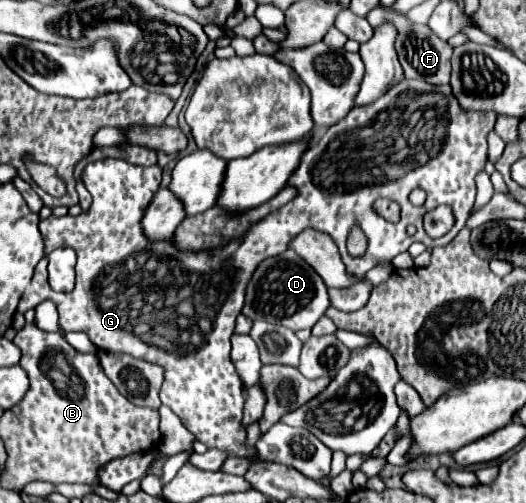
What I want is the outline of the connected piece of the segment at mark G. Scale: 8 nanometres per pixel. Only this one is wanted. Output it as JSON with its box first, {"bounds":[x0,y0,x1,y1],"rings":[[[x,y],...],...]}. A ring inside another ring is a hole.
{"bounds":[17,80,497,456],"rings":[[[403,80],[403,82],[399,82],[399,86],[395,86],[395,90],[389,90],[387,94],[383,94],[383,98],[379,98],[379,102],[373,102],[371,106],[363,106],[363,108],[353,108],[341,122],[337,122],[335,126],[327,128],[327,132],[319,138],[319,142],[315,142],[315,146],[311,146],[311,148],[307,150],[307,154],[303,154],[301,164],[299,164],[299,170],[295,170],[295,174],[291,176],[291,182],[289,182],[291,186],[297,188],[297,196],[295,196],[289,204],[285,204],[283,208],[271,212],[271,214],[269,214],[267,218],[263,218],[261,222],[253,224],[241,238],[233,238],[231,242],[227,242],[225,246],[217,246],[215,250],[183,252],[183,250],[177,250],[173,244],[169,246],[171,240],[167,240],[167,244],[161,246],[161,252],[157,252],[157,254],[161,254],[161,260],[157,260],[157,262],[125,262],[125,260],[131,260],[131,258],[137,258],[137,256],[141,256],[141,254],[149,254],[149,252],[153,254],[155,248],[159,250],[159,246],[151,246],[151,240],[145,236],[143,226],[141,226],[141,218],[143,218],[147,206],[151,204],[155,192],[159,190],[159,184],[161,184],[161,168],[159,168],[157,164],[155,164],[155,166],[149,166],[149,168],[143,168],[143,166],[131,166],[129,162],[123,162],[123,160],[99,160],[99,162],[95,162],[95,164],[87,164],[85,170],[89,170],[89,178],[85,176],[83,182],[85,182],[87,190],[89,190],[91,196],[93,196],[93,202],[91,202],[91,206],[89,206],[89,210],[81,212],[79,216],[63,216],[63,218],[57,218],[57,216],[51,214],[49,218],[45,218],[45,220],[39,222],[39,230],[41,230],[41,236],[43,236],[43,240],[45,240],[45,254],[51,254],[55,248],[63,248],[63,246],[69,246],[69,248],[73,248],[73,250],[77,252],[77,284],[75,284],[75,290],[73,290],[73,292],[67,292],[67,294],[63,294],[63,292],[53,292],[51,286],[49,286],[49,282],[47,282],[47,260],[41,260],[41,262],[37,264],[37,268],[35,268],[35,276],[33,276],[31,284],[29,284],[27,290],[23,292],[23,298],[21,298],[17,310],[19,310],[19,312],[27,312],[29,308],[35,308],[35,306],[41,304],[43,300],[51,300],[51,302],[55,302],[55,306],[57,306],[57,310],[59,310],[59,326],[61,326],[63,332],[85,332],[85,334],[89,336],[89,340],[91,340],[99,350],[125,352],[125,354],[131,354],[131,356],[135,356],[135,358],[143,358],[143,360],[147,360],[147,362],[155,362],[155,364],[163,366],[163,368],[165,368],[165,382],[163,382],[163,386],[161,386],[159,398],[161,398],[161,402],[163,402],[165,406],[169,406],[169,408],[181,418],[183,426],[185,426],[189,432],[193,432],[193,434],[197,436],[197,440],[201,440],[201,442],[207,444],[209,448],[231,450],[231,456],[251,456],[251,454],[255,454],[255,448],[247,448],[247,446],[243,446],[243,444],[245,444],[245,428],[241,426],[241,418],[243,418],[243,402],[245,402],[245,384],[243,384],[241,376],[237,374],[237,370],[235,370],[235,366],[233,366],[233,362],[231,362],[231,356],[229,356],[229,352],[231,352],[231,342],[229,342],[229,338],[231,338],[233,330],[235,330],[235,318],[239,316],[239,312],[241,312],[241,308],[243,308],[243,302],[245,302],[245,290],[247,290],[247,284],[249,284],[251,274],[255,272],[255,268],[257,268],[263,260],[267,260],[267,258],[271,258],[271,256],[277,256],[277,254],[281,254],[281,252],[285,252],[285,250],[289,248],[289,242],[291,242],[299,232],[303,232],[303,230],[307,230],[307,228],[313,228],[313,230],[319,230],[319,232],[329,234],[329,236],[335,240],[335,244],[339,246],[339,252],[341,252],[341,258],[343,262],[345,262],[347,270],[351,270],[351,274],[355,274],[355,276],[359,276],[359,278],[365,276],[365,274],[367,274],[371,268],[375,268],[377,264],[391,262],[397,254],[405,252],[413,242],[423,242],[429,250],[435,248],[435,246],[445,246],[445,244],[449,244],[449,242],[457,236],[457,232],[465,226],[465,220],[469,218],[469,214],[471,214],[471,210],[473,210],[473,204],[475,204],[475,176],[485,168],[485,162],[487,162],[487,134],[493,130],[495,120],[497,120],[497,114],[495,114],[495,112],[463,110],[463,108],[459,106],[459,102],[455,100],[455,96],[451,94],[451,88],[449,88],[449,86],[433,86],[433,84],[427,84],[427,82],[423,82],[423,80]],[[413,188],[423,188],[423,190],[427,192],[427,202],[425,202],[423,206],[419,206],[419,208],[413,206],[413,204],[409,204],[409,194],[411,194]],[[377,198],[391,198],[391,200],[395,200],[395,202],[401,206],[401,220],[399,220],[397,224],[391,224],[391,222],[373,222],[373,210],[371,210],[371,206],[373,206],[373,202],[375,202]],[[441,204],[447,204],[447,206],[453,208],[453,214],[455,214],[455,226],[453,226],[451,232],[447,232],[443,238],[435,238],[435,240],[433,240],[433,238],[429,238],[427,232],[423,230],[423,214],[429,212],[429,210],[433,210],[433,208],[437,208],[437,206],[441,206]],[[353,224],[359,224],[359,226],[363,228],[363,232],[365,232],[365,236],[367,236],[367,242],[369,242],[367,252],[365,252],[361,258],[353,258],[353,256],[349,256],[349,252],[347,252],[347,248],[345,248],[345,240],[347,240],[347,234],[349,234],[349,230],[351,230]],[[409,224],[413,224],[413,226],[417,228],[417,232],[415,232],[413,236],[407,234],[407,226],[409,226]]]}

